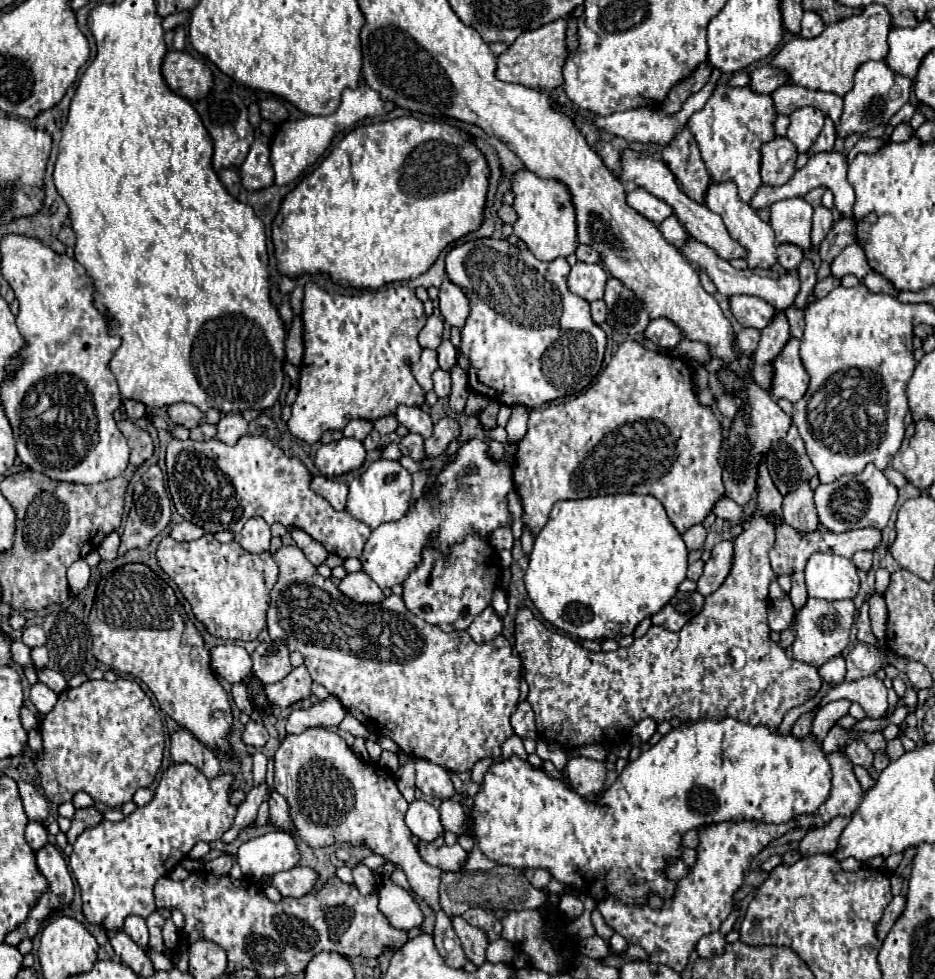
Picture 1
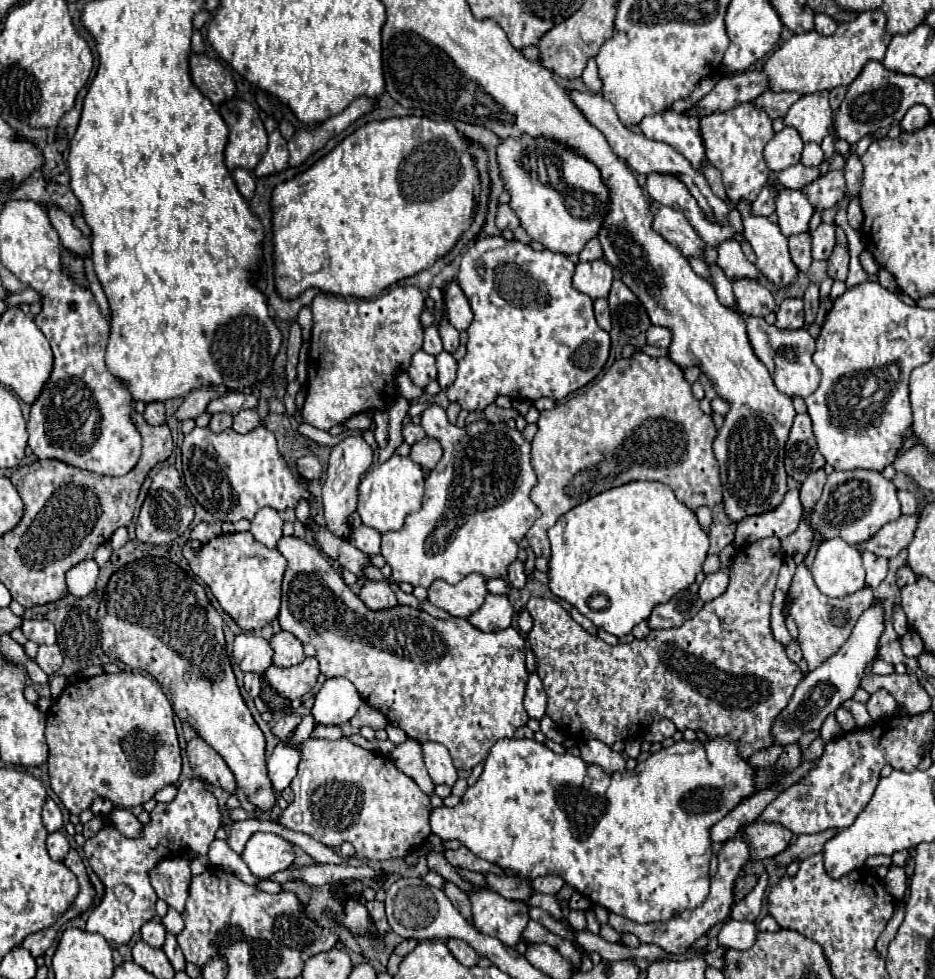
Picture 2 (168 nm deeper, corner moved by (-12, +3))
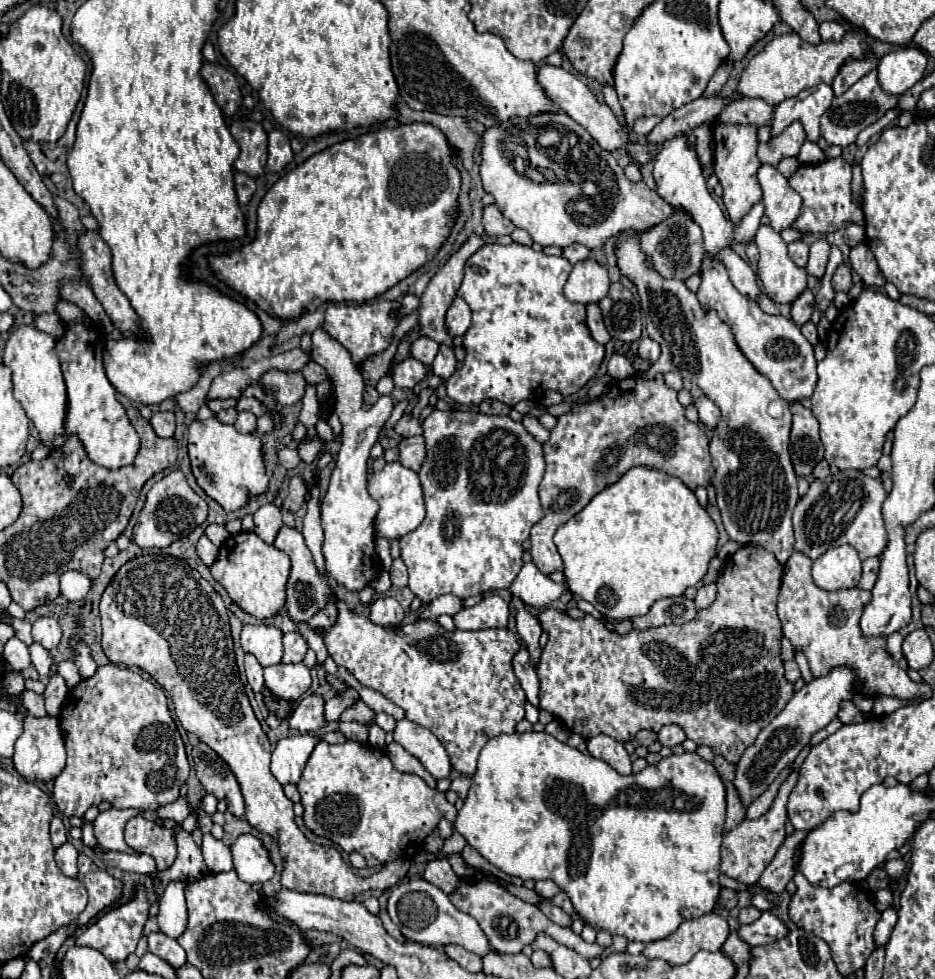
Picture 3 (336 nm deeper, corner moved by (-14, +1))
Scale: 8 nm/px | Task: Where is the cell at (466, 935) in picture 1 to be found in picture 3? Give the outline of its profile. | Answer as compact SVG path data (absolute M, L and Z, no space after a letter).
M444 858L432 860L424 870L424 878L428 882L436 884L446 894L454 894L454 890L458 890L458 886L460 886L460 878L454 874L452 866Z

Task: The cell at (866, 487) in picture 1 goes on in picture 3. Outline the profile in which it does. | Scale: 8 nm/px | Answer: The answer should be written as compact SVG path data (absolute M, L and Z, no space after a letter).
M842 470L826 480L814 480L808 494L794 508L794 552L816 560L834 546L850 544L862 560L880 556L886 548L888 534L882 518L882 502L888 498L880 480L868 478L860 470Z

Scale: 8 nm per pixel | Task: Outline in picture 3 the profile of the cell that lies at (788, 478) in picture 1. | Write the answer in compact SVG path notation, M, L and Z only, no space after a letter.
M800 402L792 404L792 432L790 432L790 456L798 476L806 478L824 456L824 446L818 436L818 420Z

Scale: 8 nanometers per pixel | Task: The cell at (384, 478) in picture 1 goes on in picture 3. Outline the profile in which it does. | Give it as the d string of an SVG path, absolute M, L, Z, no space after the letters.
M390 462L384 466L384 470L376 472L368 482L368 492L380 504L380 510L374 520L376 536L382 536L388 540L402 538L404 534L416 530L424 520L424 496L422 496L420 478L414 470L402 466L400 462Z

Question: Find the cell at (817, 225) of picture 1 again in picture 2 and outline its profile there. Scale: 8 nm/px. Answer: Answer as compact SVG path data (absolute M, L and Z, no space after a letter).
M820 224L812 232L812 258L814 260L828 260L832 248L836 244L836 228L832 224Z

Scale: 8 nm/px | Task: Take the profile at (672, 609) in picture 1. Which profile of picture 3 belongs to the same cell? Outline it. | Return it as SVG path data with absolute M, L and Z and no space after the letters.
M674 596L674 598L662 598L654 602L650 612L646 616L634 618L634 630L648 630L648 628L658 628L664 624L686 624L696 616L696 606L694 600L686 596Z

